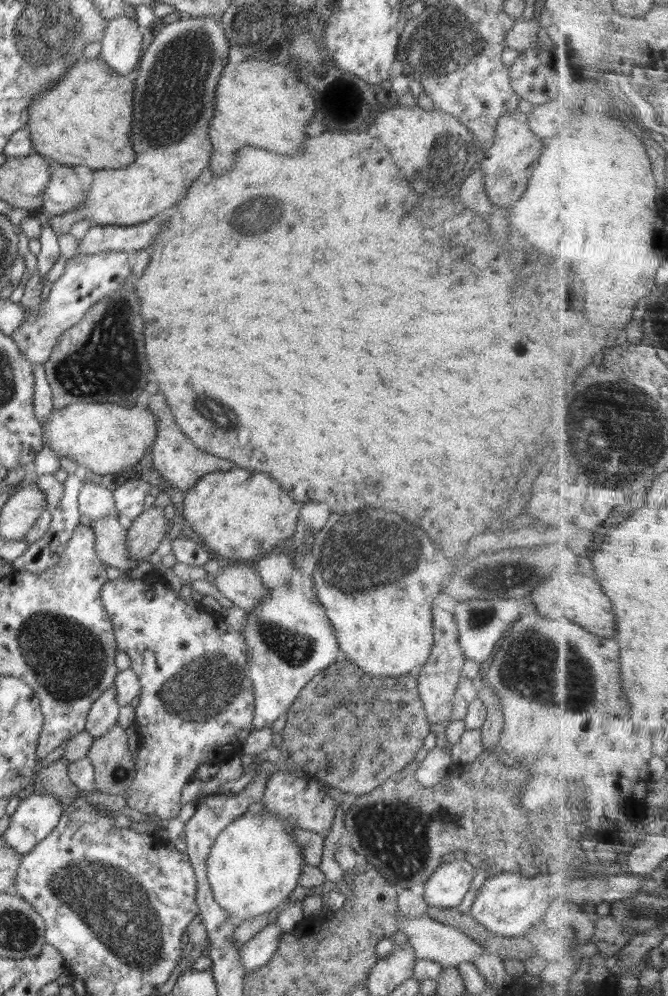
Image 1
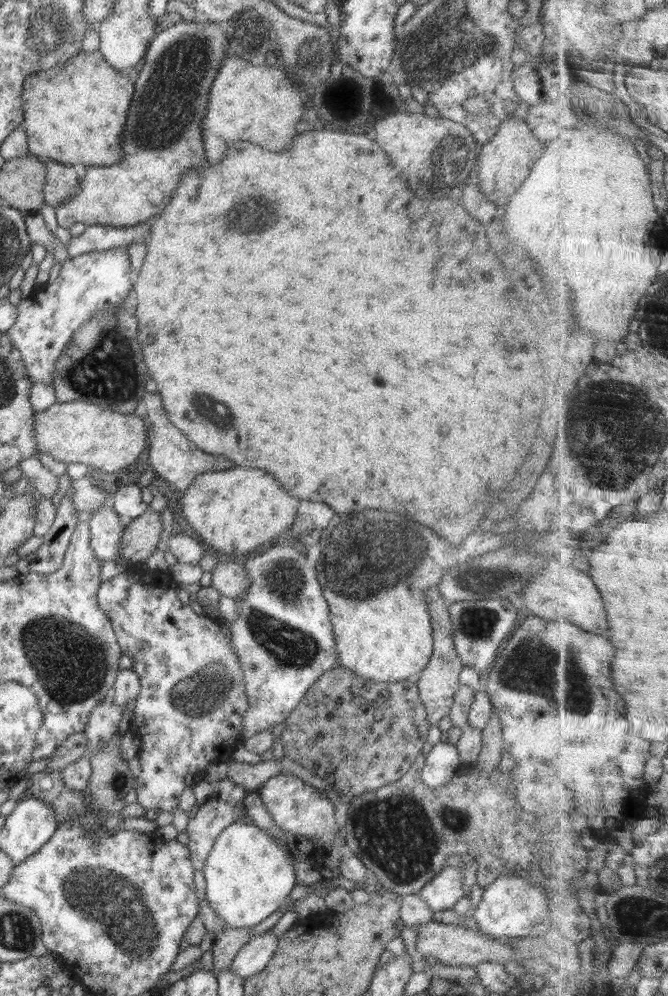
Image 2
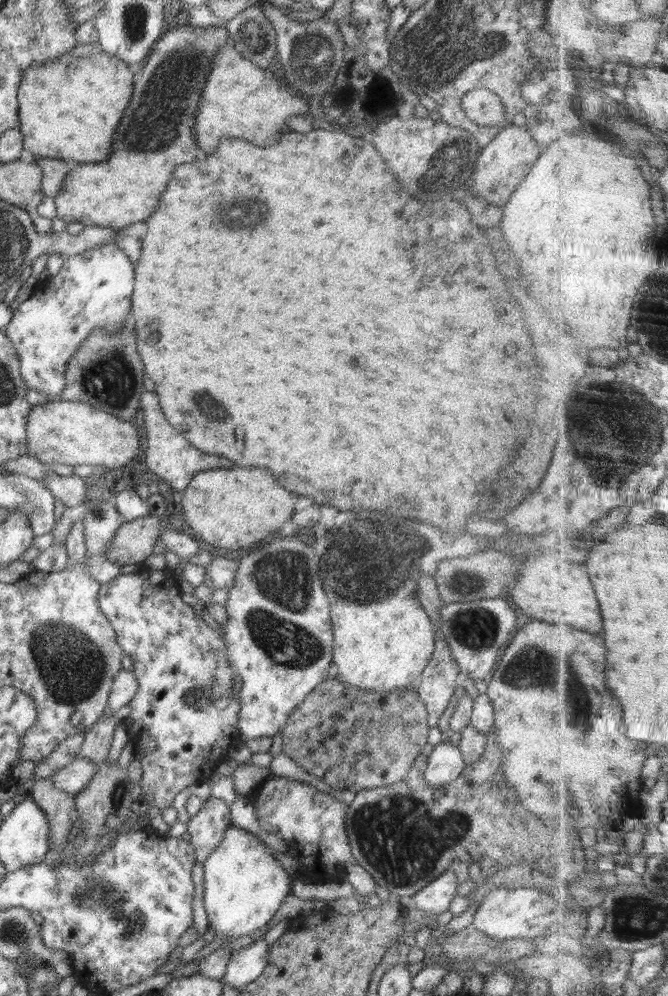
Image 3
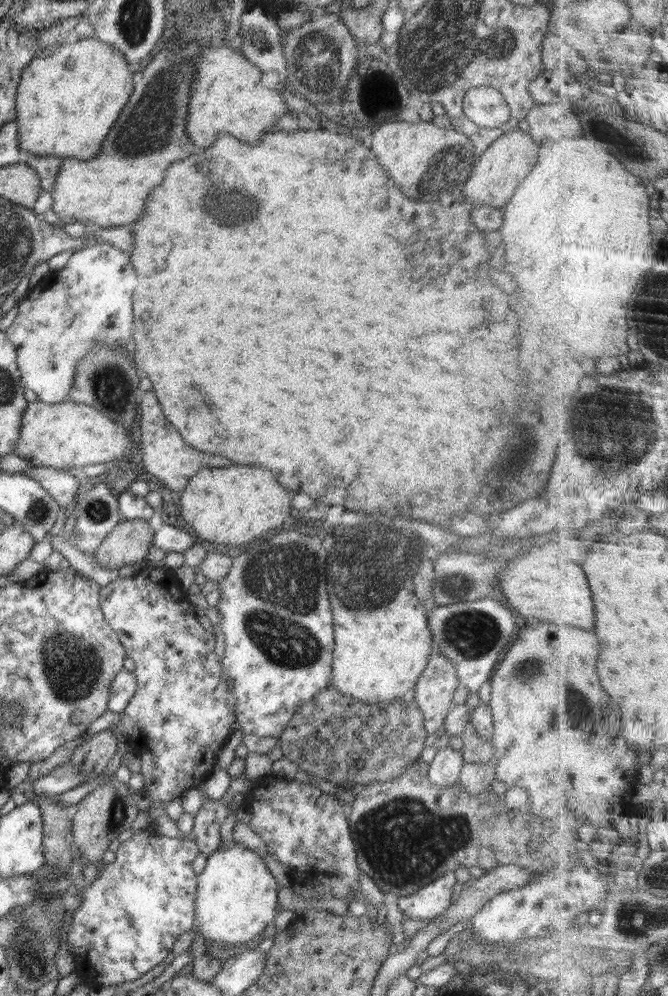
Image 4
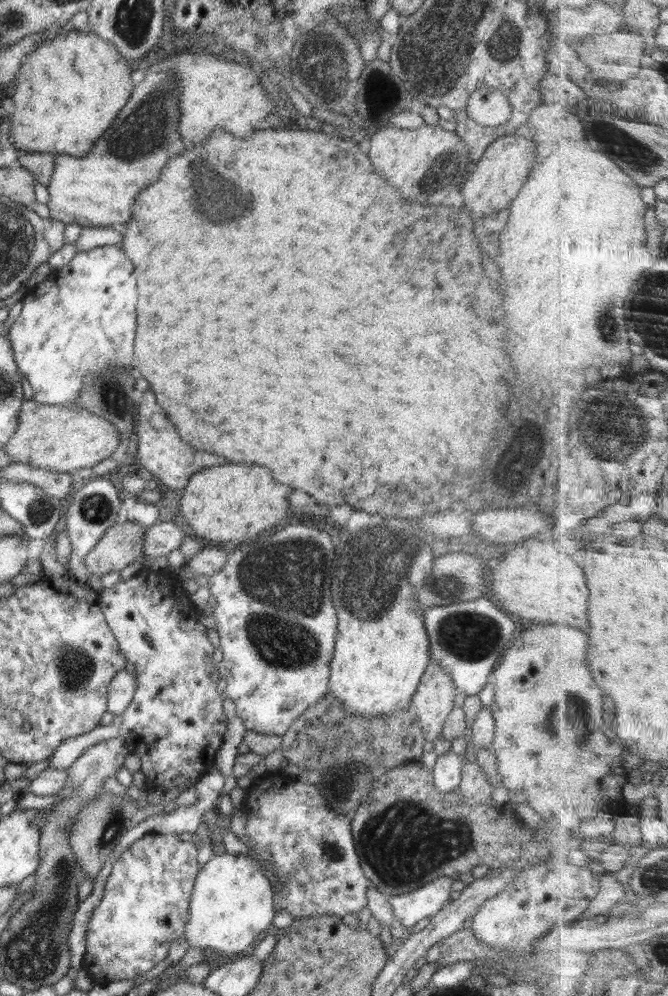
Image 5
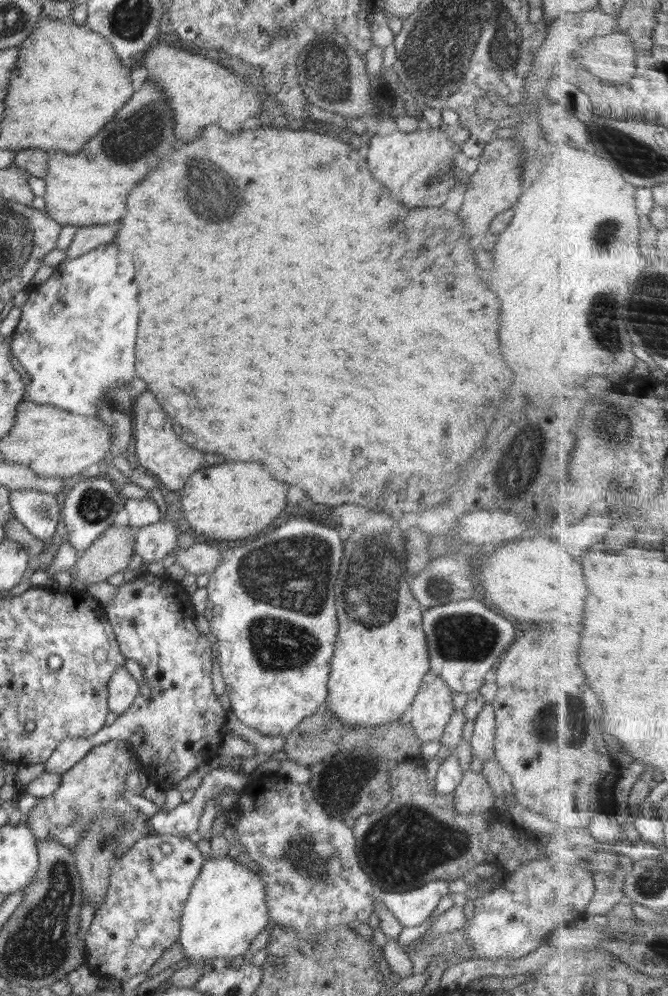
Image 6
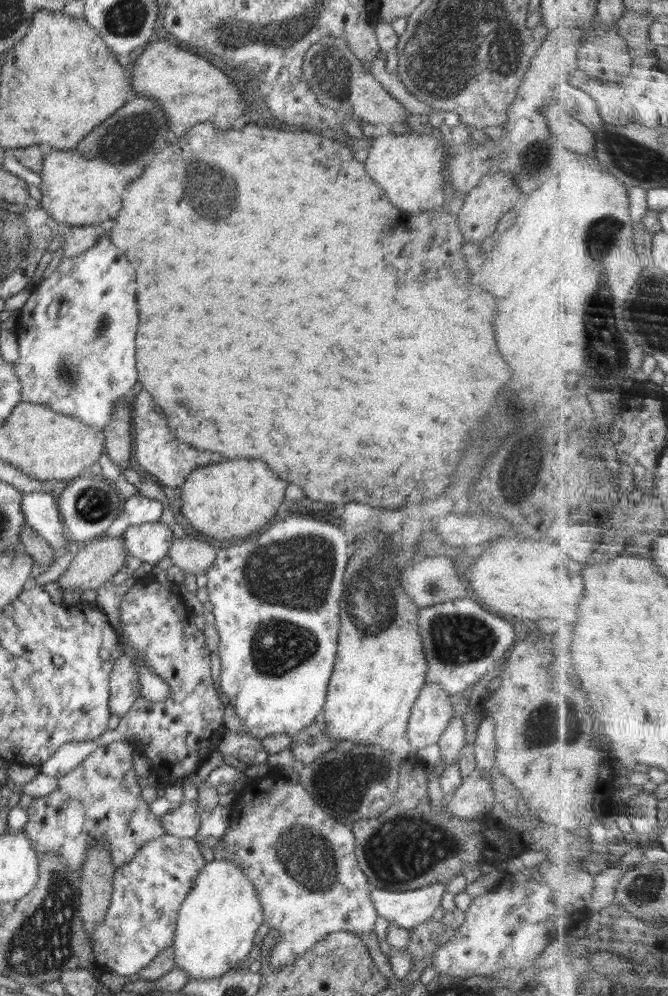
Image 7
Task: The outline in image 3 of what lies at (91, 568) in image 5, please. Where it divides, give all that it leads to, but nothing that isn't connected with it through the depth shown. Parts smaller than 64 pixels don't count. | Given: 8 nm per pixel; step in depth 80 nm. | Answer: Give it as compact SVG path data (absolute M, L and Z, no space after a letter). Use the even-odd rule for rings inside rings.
M150 514L122 523L104 556L119 567L146 563L159 540L162 520Z

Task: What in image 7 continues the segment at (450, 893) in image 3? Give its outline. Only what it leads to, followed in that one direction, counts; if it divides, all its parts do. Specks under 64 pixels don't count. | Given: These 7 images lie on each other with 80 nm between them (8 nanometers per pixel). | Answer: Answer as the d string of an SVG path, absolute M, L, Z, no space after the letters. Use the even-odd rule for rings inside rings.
M432 884L406 892L388 892L373 888L371 899L380 917L411 931L431 918L440 905L447 886Z

